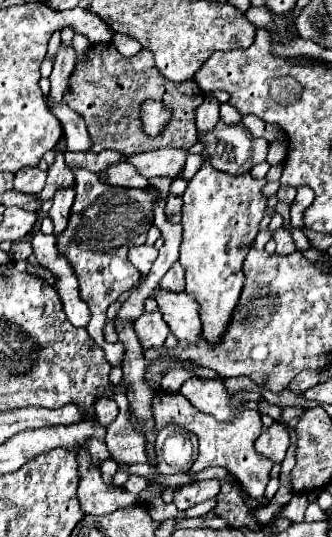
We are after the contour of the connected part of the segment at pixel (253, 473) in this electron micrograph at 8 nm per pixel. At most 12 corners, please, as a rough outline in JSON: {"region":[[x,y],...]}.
{"region":[[179,392],[155,396],[155,434],[171,422],[197,434],[193,472],[223,466],[265,502],[273,462],[253,442],[257,410],[219,422]]}

